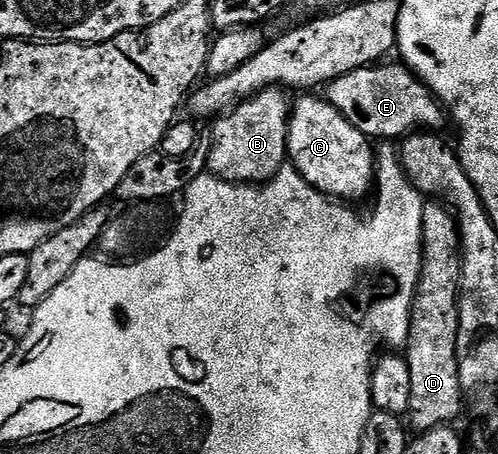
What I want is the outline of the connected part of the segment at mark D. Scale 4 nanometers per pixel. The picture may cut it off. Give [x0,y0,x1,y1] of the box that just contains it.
[406,199,462,433]

